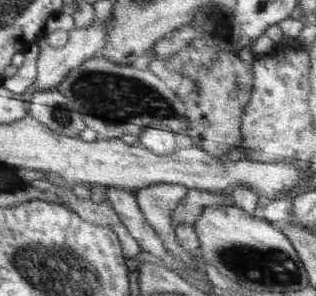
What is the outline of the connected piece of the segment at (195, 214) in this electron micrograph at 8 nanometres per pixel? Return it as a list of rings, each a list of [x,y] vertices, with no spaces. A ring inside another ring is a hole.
[[[192,189],[186,193],[186,198],[173,210],[172,228],[180,223],[194,225],[201,219],[206,207],[218,207],[218,205],[233,206],[233,200],[229,193],[214,193],[210,191]]]

